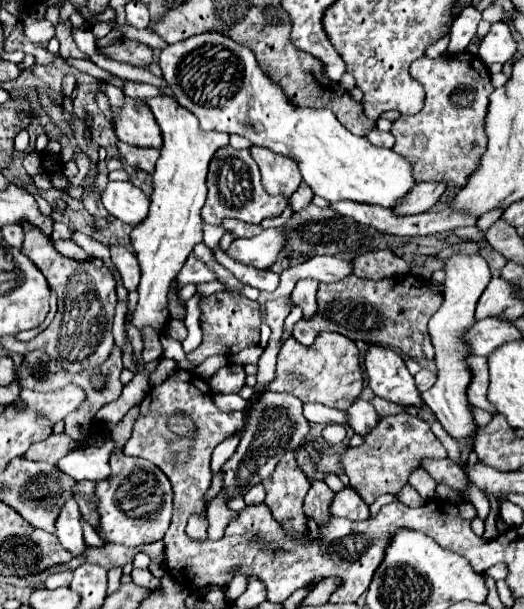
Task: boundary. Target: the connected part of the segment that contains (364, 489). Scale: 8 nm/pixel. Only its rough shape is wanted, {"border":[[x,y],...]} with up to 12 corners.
{"border":[[382,418],[340,464],[372,504],[398,494],[428,458],[446,458],[430,428]]}

